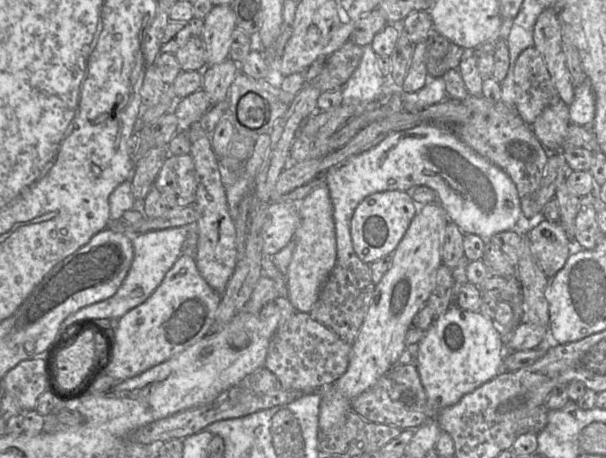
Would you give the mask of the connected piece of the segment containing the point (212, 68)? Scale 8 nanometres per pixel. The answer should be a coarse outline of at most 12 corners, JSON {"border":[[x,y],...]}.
{"border":[[230,58],[202,70],[212,105],[226,99],[239,64]]}

